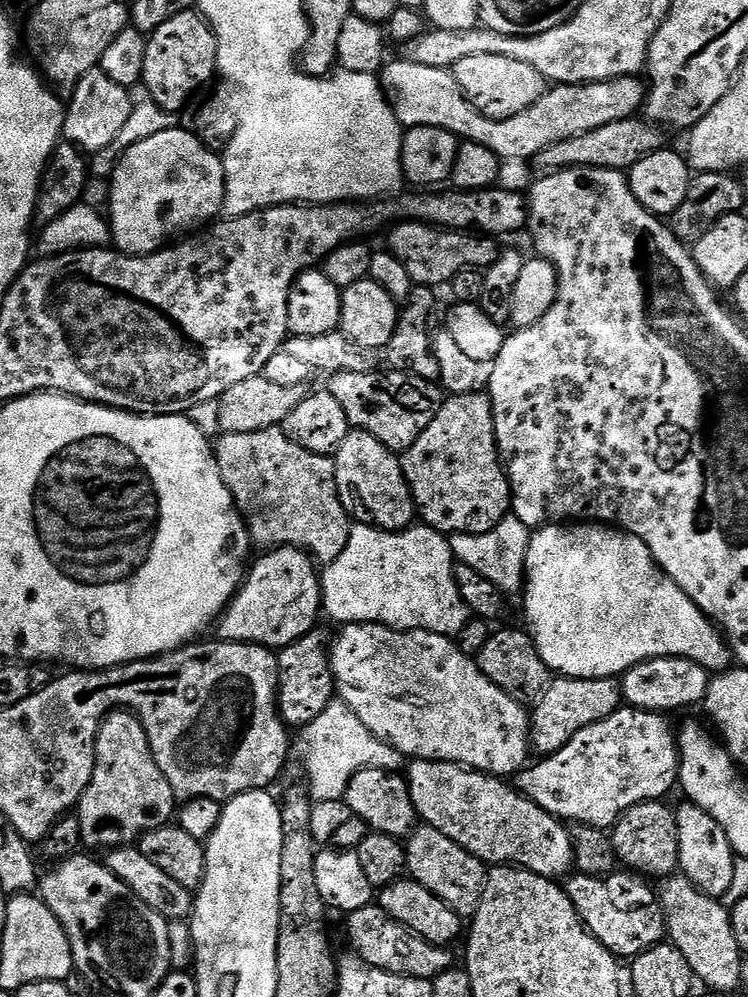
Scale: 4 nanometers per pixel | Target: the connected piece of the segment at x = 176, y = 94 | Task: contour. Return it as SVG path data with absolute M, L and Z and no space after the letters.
M189 10L174 14L170 22L162 22L158 30L150 33L147 41L142 88L148 91L145 93L162 110L176 114L179 113L179 108L187 109L190 101L197 95L195 92L218 72L216 36L211 26L199 11Z

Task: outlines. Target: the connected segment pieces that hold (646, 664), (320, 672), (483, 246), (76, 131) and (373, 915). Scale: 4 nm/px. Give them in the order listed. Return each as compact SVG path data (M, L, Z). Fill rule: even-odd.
M659 656L657 660L644 660L628 669L622 677L622 700L625 705L640 708L643 712L673 714L679 708L703 705L710 673L698 662L677 656Z
M313 630L298 642L279 649L280 691L278 707L280 718L289 729L299 730L305 724L314 722L322 710L331 704L336 696L336 680L332 676L331 659L326 658L326 640L320 630Z
M400 222L388 234L387 251L392 252L394 258L402 262L402 266L406 266L406 274L410 274L416 286L447 285L454 274L458 274L458 270L466 270L468 267L483 270L496 261L501 253L501 249L496 248L495 239L480 234L453 232L431 224Z
M99 70L87 72L80 79L70 93L64 114L64 127L62 136L67 143L75 144L77 148L88 154L100 152L122 131L126 126L126 118L130 118L134 103L133 93L127 88L118 86L118 82L106 78L106 74Z
M378 906L349 912L346 920L348 940L352 943L351 951L367 962L370 968L380 968L390 974L433 981L438 974L453 967L454 960L447 947L418 938L413 932L403 928L398 921L390 919Z

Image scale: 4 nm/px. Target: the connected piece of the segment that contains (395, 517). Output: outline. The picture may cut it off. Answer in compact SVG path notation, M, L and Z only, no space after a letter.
M349 431L348 436L336 449L334 459L336 462L338 498L345 510L357 521L383 528L385 532L403 532L411 529L412 523L417 523L416 503L412 497L410 486L404 477L401 457L397 453L391 452L386 446L382 446L382 442L378 442L378 438L374 438L369 432Z

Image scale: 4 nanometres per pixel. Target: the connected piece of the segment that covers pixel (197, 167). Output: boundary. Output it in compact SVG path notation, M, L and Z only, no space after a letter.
M187 127L167 128L142 142L131 144L120 157L110 177L110 236L114 242L116 239L115 247L119 251L130 256L149 256L151 252L159 252L173 238L215 221L221 215L223 206L223 159Z

